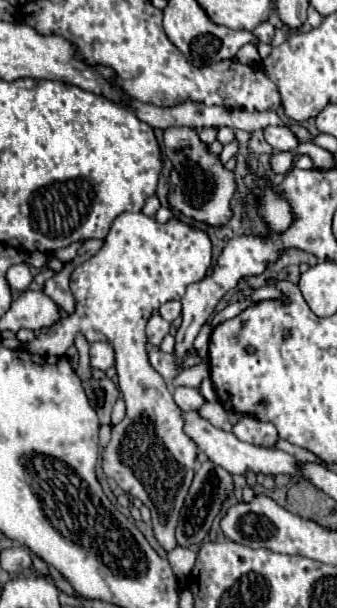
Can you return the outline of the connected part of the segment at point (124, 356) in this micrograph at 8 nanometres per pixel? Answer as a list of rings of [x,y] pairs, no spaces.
[[[124,212],[112,222],[112,236],[106,236],[102,248],[84,264],[76,266],[70,274],[70,290],[76,298],[76,312],[72,316],[62,318],[58,324],[44,328],[42,334],[24,344],[26,350],[40,354],[40,356],[64,356],[66,350],[74,344],[74,336],[78,332],[86,334],[92,342],[108,342],[116,352],[116,374],[118,386],[126,400],[126,416],[122,422],[112,426],[112,440],[102,450],[102,470],[108,478],[112,478],[126,494],[140,498],[152,510],[152,526],[154,536],[162,544],[164,550],[172,550],[176,546],[174,528],[178,522],[180,508],[188,494],[188,488],[194,478],[194,464],[198,456],[198,446],[194,440],[184,432],[184,412],[174,402],[166,382],[148,362],[146,354],[146,322],[154,310],[158,310],[168,300],[180,300],[184,296],[186,286],[200,282],[210,266],[212,244],[208,236],[200,230],[192,230],[190,226],[168,220],[166,224],[158,224],[154,218],[144,216],[142,212],[132,214]]]

